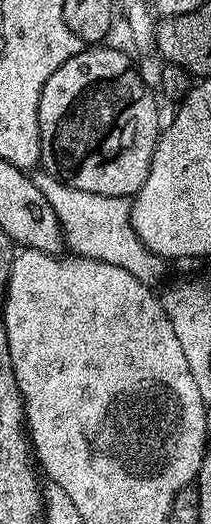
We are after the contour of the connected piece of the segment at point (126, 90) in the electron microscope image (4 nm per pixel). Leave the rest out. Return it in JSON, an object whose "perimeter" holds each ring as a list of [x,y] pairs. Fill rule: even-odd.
{"perimeter":[[[111,44],[92,45],[65,60],[45,84],[39,105],[39,161],[46,173],[69,188],[130,199],[149,176],[153,152],[161,133],[159,106],[155,103],[156,91],[143,81],[132,55],[128,54],[114,50]]]}

